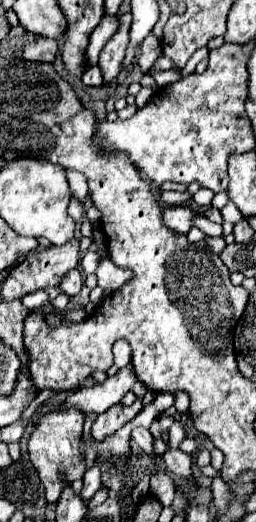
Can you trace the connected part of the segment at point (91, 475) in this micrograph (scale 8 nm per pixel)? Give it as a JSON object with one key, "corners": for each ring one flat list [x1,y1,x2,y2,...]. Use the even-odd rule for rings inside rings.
{"corners":[[96,462,96,464,84,474,84,486,82,486,82,492,80,492,82,502,88,504,88,502,94,498,94,494,98,492,98,488,100,488,100,466,98,466,98,462]]}

